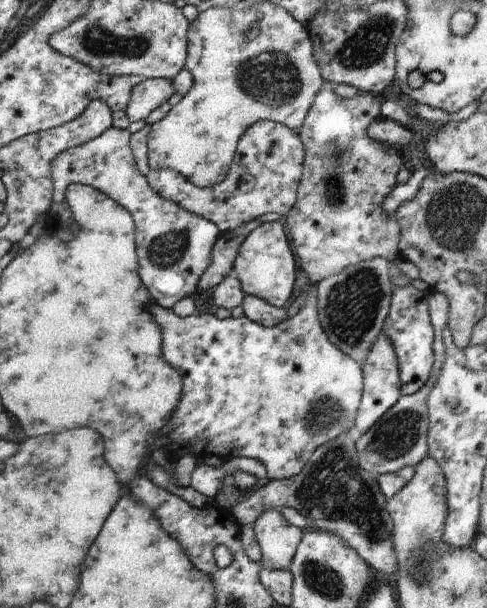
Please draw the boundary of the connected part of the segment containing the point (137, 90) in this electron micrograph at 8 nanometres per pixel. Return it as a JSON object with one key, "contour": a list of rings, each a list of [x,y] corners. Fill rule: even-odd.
{"contour":[[[146,78],[134,85],[130,93],[126,114],[130,122],[145,121],[148,115],[174,94],[170,80],[163,78]]]}

